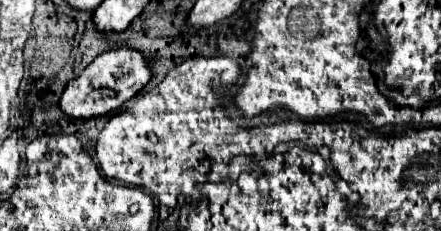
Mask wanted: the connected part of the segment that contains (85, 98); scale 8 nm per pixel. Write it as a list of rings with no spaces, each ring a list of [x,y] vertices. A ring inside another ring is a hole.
[[[132,48],[108,50],[108,52],[100,54],[90,66],[86,66],[86,70],[78,78],[68,82],[68,86],[60,98],[60,108],[72,118],[102,116],[102,114],[108,114],[108,112],[120,108],[130,98],[134,98],[150,82],[150,78],[152,78],[150,60],[142,52],[132,50]],[[102,88],[108,88],[116,94],[114,96],[102,94],[100,92]]]

